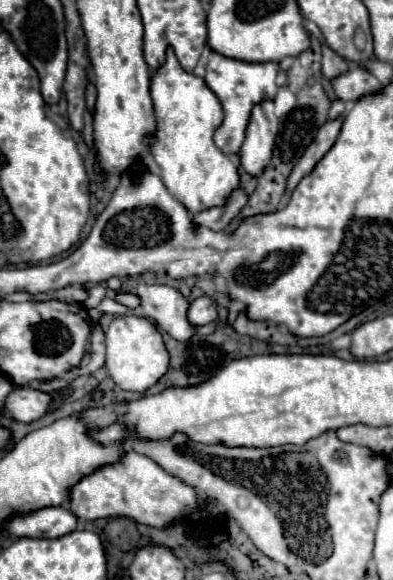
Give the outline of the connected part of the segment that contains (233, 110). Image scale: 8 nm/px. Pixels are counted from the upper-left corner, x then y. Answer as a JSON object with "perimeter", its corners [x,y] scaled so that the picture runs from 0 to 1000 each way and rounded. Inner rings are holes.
{"perimeter":[[[534,91],[519,136],[570,184],[570,209],[545,229],[545,247],[555,250],[555,257],[565,264],[595,267],[611,260],[611,253],[621,247],[626,216],[631,216],[641,184],[651,178],[662,178],[667,171],[697,171],[697,164],[707,160],[702,133],[707,133],[702,109],[621,109],[621,105],[565,98],[555,91]]]}

